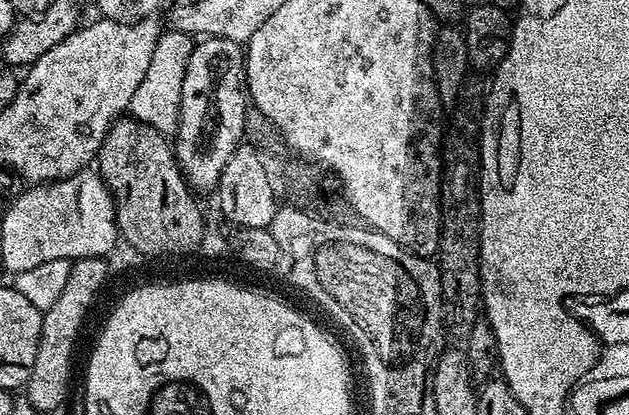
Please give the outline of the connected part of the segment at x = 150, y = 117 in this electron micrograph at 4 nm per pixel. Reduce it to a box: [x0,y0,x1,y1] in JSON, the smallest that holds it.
[129,29,195,135]

